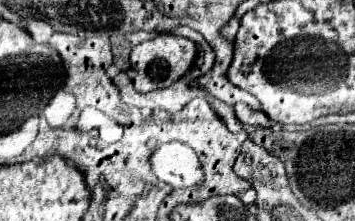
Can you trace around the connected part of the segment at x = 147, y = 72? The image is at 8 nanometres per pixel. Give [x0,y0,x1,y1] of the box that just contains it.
[130,34,198,92]

